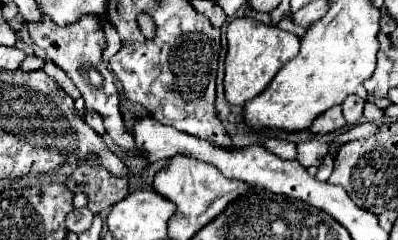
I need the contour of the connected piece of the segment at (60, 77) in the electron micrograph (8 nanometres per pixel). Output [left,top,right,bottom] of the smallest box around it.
[43,60,81,98]

